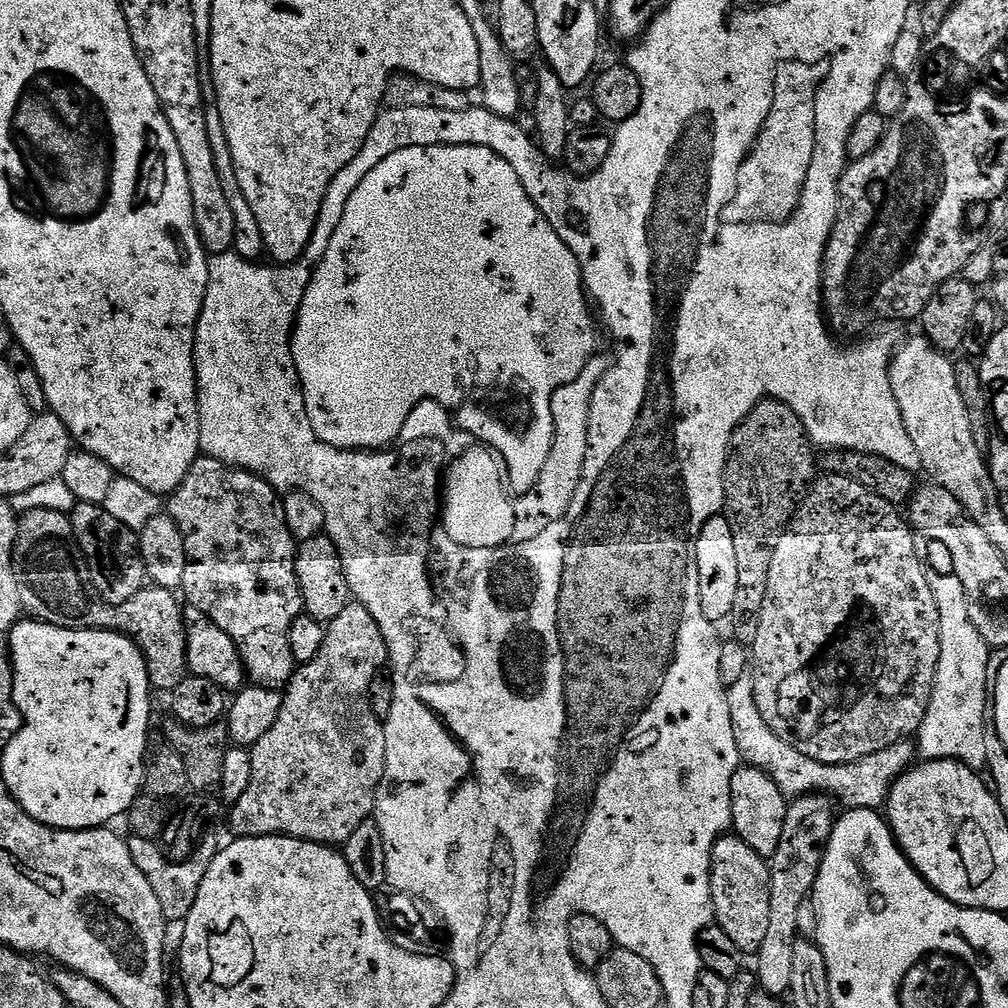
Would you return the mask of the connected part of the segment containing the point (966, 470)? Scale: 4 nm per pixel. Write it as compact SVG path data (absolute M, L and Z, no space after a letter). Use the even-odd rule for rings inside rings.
M917 334L909 344L899 345L898 351L892 357L892 388L904 415L907 430L912 435L920 451L920 458L925 469L929 468L935 478L949 493L953 501L960 502L961 506L980 522L1000 522L1004 512L998 501L993 500L993 492L997 483L992 477L992 470L985 453L980 453L976 445L976 436L972 433L972 420L968 417L968 404L960 393L960 384L956 381L956 372L947 355L932 347L931 341L923 335Z

